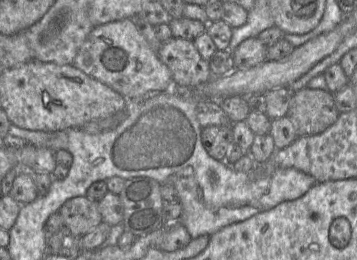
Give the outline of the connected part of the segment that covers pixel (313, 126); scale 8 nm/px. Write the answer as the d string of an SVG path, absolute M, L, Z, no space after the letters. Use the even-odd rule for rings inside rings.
M304 87L292 93L288 116L298 137L320 134L337 120L340 112L327 89Z

